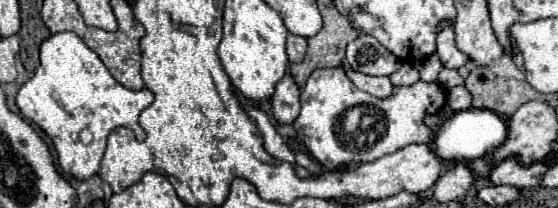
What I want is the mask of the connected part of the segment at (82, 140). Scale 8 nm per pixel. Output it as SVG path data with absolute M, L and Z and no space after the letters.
M74 32L52 34L42 42L40 66L16 96L22 116L36 122L52 138L58 150L60 168L78 180L86 180L100 170L106 138L114 128L126 126L134 130L140 142L146 138L146 132L138 124L138 116L152 100L154 94L148 88L130 90L118 84L98 54Z

